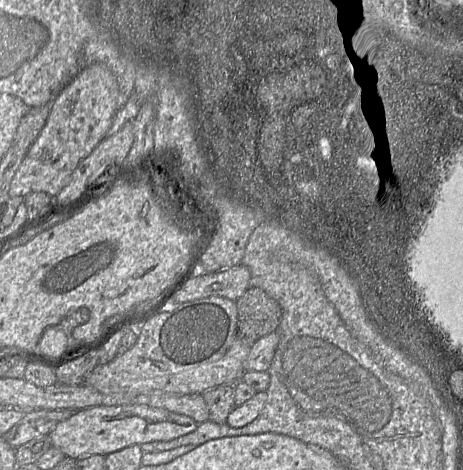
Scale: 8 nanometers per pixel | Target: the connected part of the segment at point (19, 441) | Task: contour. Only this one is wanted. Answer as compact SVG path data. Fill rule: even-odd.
M71 409L36 410L25 413L4 436L14 448L18 448L39 436L49 434L60 422L71 417L75 411Z

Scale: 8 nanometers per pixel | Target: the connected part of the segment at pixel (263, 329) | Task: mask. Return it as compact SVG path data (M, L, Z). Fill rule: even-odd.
M250 287L236 300L236 305L238 335L248 344L277 329L281 307L260 288Z

